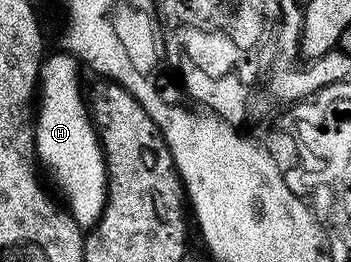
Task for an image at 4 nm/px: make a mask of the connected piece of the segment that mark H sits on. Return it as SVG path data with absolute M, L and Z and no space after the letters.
M52 56L41 63L38 77L38 111L34 116L36 154L41 165L52 168L52 176L64 195L67 211L81 229L91 230L100 220L108 203L108 167L104 165L104 149L100 146L98 129L92 122L86 96L80 93L80 68L72 56Z

